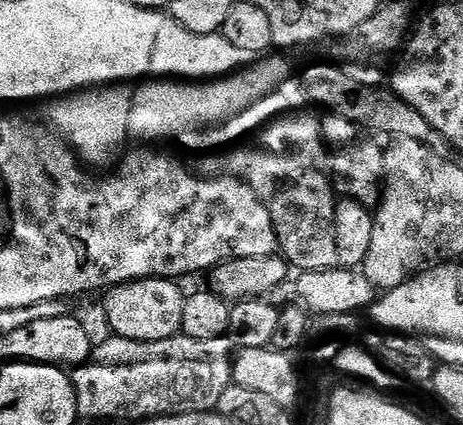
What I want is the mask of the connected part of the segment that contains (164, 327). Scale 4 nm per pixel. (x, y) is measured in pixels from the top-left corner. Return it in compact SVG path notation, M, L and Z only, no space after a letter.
M149 276L143 280L128 280L124 284L115 284L105 293L106 301L102 308L106 311L106 320L110 323L110 332L120 338L136 342L160 342L182 332L184 302L181 283L165 276Z

